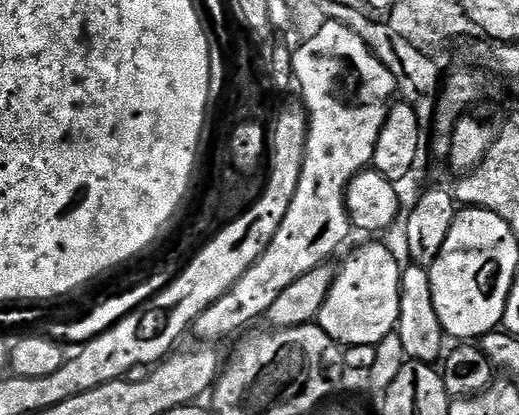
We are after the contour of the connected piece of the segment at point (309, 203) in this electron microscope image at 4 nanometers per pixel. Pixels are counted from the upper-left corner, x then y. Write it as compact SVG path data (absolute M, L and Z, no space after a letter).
M327 19L322 30L314 38L310 38L310 42L306 42L300 49L293 51L292 62L295 83L298 85L298 96L304 99L302 107L308 114L308 141L304 147L304 161L302 162L302 174L298 178L298 190L294 190L294 198L286 210L286 218L282 218L282 226L278 226L278 234L274 234L270 246L266 246L266 250L260 255L258 262L254 262L254 266L250 266L250 270L246 270L246 274L242 274L242 278L238 278L238 282L234 282L234 286L226 294L222 294L222 298L218 298L218 302L214 302L214 306L207 308L192 323L191 331L196 332L197 341L220 342L216 340L222 339L223 336L234 335L239 328L246 327L251 320L256 320L259 316L261 319L270 310L270 306L274 306L274 298L278 298L278 294L282 294L282 290L286 290L286 286L298 282L298 278L302 278L302 274L310 274L310 270L327 265L328 259L347 242L348 235L353 235L352 220L348 216L348 183L371 165L374 158L374 146L378 146L378 134L382 134L382 126L388 117L388 109L392 107L394 97L398 92L396 79L392 71L372 53L370 46L366 46L366 42L362 42L362 38L358 38L358 34L354 34L354 30L350 26L337 20Z

